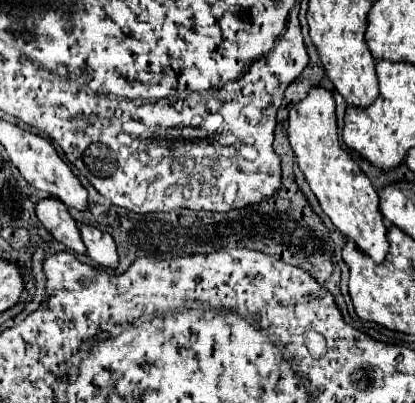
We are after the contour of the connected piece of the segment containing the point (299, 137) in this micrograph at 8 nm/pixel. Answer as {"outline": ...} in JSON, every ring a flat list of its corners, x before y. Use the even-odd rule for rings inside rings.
{"outline":[[314,87,308,97,290,109,288,139,296,155,296,163,304,173,312,193,318,197,322,211,336,229,354,241,356,247,370,255,376,263,384,263,388,253,388,229,378,207,378,193,356,161,338,143,338,125,334,113,334,97,322,87]]}

